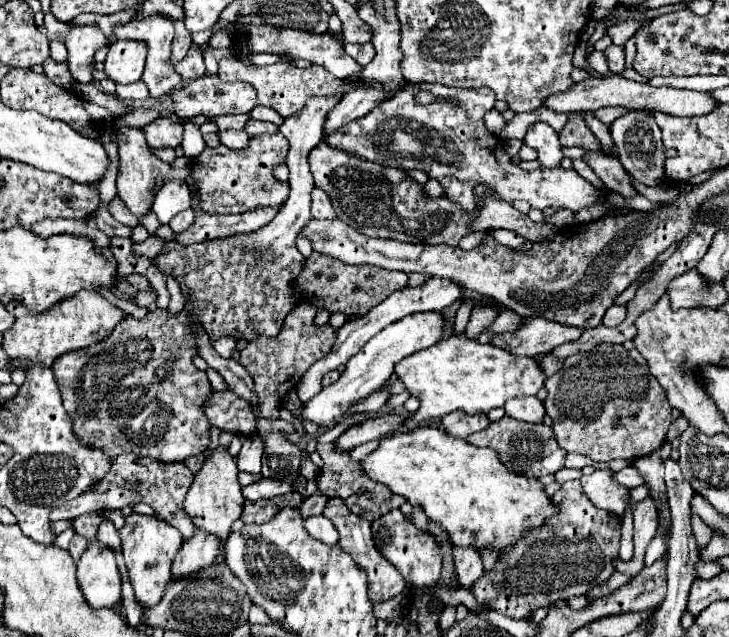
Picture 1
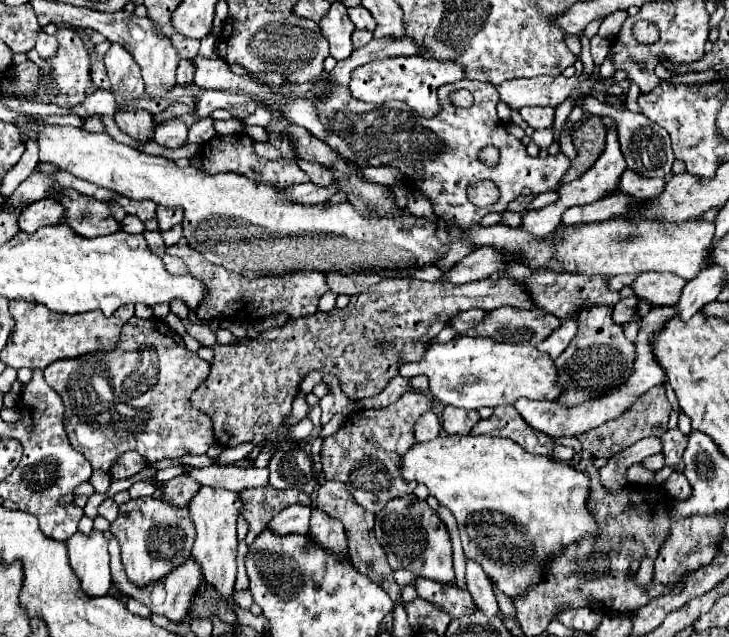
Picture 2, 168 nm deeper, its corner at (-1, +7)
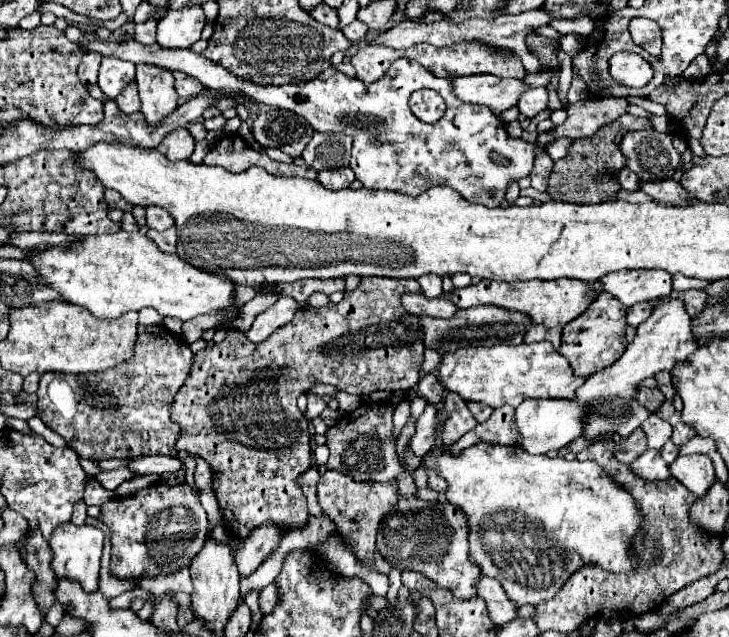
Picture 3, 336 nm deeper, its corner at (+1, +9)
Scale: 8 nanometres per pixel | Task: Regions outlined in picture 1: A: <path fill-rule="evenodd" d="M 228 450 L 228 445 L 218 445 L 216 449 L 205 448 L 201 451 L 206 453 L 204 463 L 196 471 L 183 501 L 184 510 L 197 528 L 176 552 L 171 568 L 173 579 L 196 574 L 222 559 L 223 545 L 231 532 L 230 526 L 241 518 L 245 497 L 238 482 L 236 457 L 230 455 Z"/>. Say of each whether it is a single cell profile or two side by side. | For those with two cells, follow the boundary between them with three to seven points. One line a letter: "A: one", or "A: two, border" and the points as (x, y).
A: two, border (197, 528), (199, 527), (215, 534), (220, 539), (222, 546)

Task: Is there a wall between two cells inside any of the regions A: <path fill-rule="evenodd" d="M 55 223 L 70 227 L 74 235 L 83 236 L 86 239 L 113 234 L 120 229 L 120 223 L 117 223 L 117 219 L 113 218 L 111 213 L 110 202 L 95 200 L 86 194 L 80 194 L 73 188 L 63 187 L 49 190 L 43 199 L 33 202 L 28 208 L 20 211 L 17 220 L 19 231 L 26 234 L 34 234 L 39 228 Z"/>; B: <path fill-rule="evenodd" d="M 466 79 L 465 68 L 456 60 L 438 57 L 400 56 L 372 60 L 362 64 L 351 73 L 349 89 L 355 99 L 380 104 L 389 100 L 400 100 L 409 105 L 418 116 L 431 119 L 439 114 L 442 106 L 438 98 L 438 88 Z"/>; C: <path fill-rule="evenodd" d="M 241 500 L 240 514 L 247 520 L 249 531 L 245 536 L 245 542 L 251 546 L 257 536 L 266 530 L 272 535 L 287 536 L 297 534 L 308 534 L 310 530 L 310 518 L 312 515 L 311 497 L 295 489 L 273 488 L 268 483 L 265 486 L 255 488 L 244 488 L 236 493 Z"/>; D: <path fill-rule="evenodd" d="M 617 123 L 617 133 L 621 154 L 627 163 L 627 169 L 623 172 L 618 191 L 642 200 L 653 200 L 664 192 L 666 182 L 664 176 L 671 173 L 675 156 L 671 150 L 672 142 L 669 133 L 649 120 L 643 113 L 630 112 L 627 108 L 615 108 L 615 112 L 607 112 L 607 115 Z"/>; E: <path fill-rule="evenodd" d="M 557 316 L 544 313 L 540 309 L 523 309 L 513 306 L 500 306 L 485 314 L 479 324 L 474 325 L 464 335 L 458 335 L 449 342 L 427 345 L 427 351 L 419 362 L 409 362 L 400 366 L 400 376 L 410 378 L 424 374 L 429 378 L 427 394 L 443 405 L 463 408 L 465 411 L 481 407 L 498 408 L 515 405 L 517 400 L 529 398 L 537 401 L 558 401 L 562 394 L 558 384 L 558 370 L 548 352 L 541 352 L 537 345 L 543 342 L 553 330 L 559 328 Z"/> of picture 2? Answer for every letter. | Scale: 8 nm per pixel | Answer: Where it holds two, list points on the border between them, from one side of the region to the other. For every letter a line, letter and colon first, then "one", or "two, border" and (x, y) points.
A: two, border (44, 198), (52, 199), (62, 209), (58, 222)
B: one
C: two, border (310, 506), (300, 503), (288, 505), (268, 522), (266, 525), (267, 529)
D: two, border (627, 169), (647, 177), (657, 176), (662, 178)
E: two, border (465, 334), (489, 338), (498, 342), (519, 343), (536, 347)

